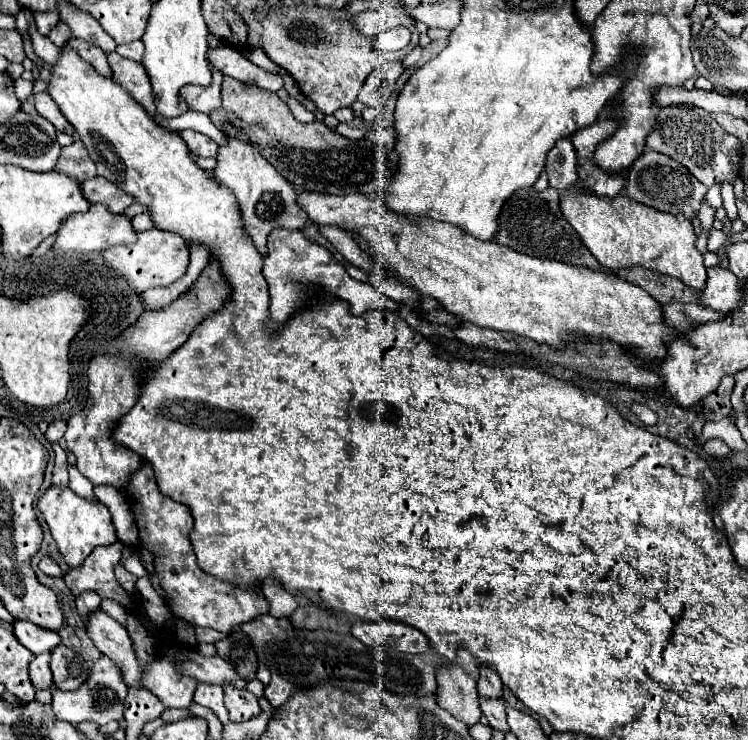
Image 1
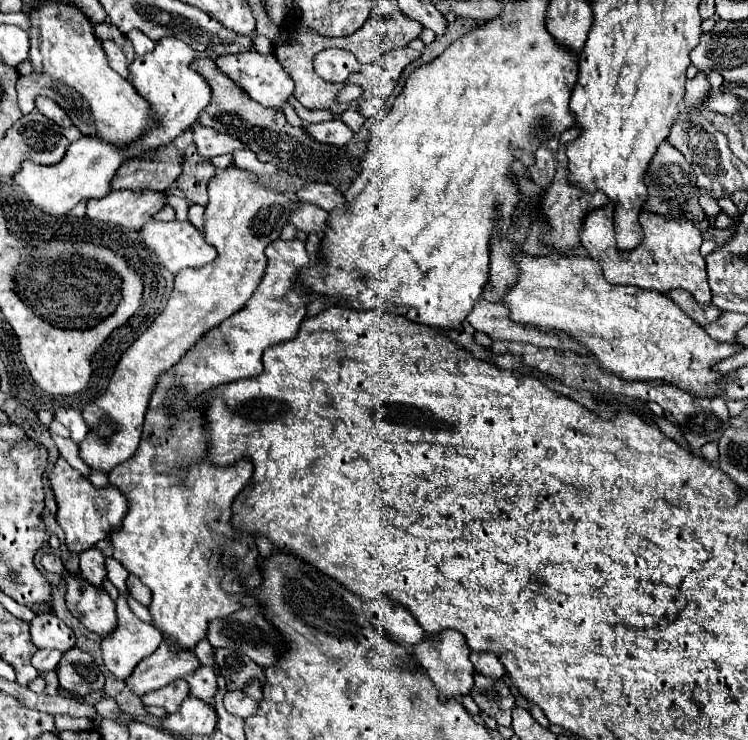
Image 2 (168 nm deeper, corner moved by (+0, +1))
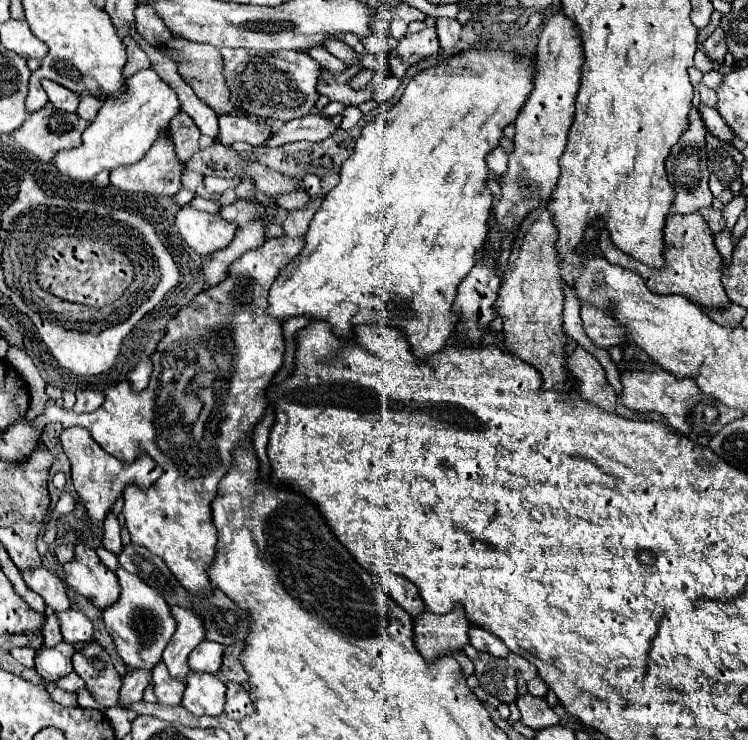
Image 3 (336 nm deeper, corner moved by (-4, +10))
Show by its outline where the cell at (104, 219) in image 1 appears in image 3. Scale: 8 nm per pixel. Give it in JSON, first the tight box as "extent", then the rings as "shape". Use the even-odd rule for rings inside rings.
{"extent":[111,132,183,196],"shape":[[[161,132],[161,136],[153,142],[151,150],[137,160],[137,164],[129,164],[125,168],[115,168],[111,172],[111,184],[125,190],[125,192],[145,192],[153,196],[173,196],[181,188],[181,174],[183,164],[177,160],[173,140],[169,140],[169,132]]]}

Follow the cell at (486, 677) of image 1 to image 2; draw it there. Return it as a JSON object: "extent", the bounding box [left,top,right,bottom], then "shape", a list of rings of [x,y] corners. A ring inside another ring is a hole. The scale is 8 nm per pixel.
{"extent":[471,653,505,679],"shape":[[[471,653],[471,661],[473,661],[475,671],[485,677],[501,679],[505,675],[503,665],[499,663],[499,659],[493,653]]]}

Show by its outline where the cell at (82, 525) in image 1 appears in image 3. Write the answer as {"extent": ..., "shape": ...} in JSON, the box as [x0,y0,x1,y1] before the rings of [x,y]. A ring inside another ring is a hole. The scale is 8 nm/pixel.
{"extent":[61,426,161,524],"shape":[[[81,426],[65,428],[63,434],[61,434],[61,444],[63,444],[63,450],[65,450],[69,462],[71,462],[71,476],[73,476],[75,490],[81,496],[81,504],[87,508],[87,514],[89,514],[93,524],[99,524],[99,522],[105,520],[111,506],[123,494],[123,488],[127,484],[137,484],[139,488],[145,490],[153,484],[153,480],[157,480],[157,476],[161,472],[161,468],[157,468],[157,462],[151,456],[145,456],[145,454],[141,454],[137,458],[137,462],[117,460],[115,456],[107,454],[93,440],[93,436]]]}

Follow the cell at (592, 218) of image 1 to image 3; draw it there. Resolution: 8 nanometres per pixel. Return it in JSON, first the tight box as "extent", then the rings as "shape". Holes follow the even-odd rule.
{"extent":[599,212,729,308],"shape":[[[697,212],[695,214],[671,214],[667,218],[667,224],[665,224],[667,266],[663,270],[647,268],[643,262],[621,252],[617,246],[613,246],[613,242],[609,240],[609,234],[605,230],[601,230],[601,234],[599,234],[599,248],[611,264],[637,272],[645,280],[645,284],[651,288],[653,294],[681,294],[687,300],[691,300],[703,308],[729,308],[729,298],[721,284],[723,258],[721,258],[719,250],[715,248],[713,234],[711,234],[707,222]]]}

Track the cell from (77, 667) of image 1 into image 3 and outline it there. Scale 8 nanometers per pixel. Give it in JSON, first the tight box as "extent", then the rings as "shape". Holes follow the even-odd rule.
{"extent":[73,642,121,708],"shape":[[[93,642],[85,650],[73,654],[73,670],[85,680],[91,696],[105,708],[117,706],[121,678],[101,644]]]}

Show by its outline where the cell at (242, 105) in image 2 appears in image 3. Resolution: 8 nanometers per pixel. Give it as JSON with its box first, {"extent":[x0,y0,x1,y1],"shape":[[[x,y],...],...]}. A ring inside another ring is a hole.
{"extent":[167,36,235,114],"shape":[[[173,36],[167,44],[185,56],[179,64],[179,74],[195,90],[195,94],[217,114],[233,112],[235,108],[229,102],[229,90],[221,74],[219,50],[209,44],[177,40],[177,36]]]}

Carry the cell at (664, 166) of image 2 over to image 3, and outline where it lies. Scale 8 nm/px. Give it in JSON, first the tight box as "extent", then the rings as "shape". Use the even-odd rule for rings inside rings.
{"extent":[665,110,713,212],"shape":[[[691,110],[691,126],[689,130],[679,138],[679,142],[671,148],[671,154],[665,162],[667,166],[667,174],[669,180],[677,192],[675,200],[673,200],[673,212],[697,212],[701,208],[711,206],[713,194],[709,190],[709,170],[705,164],[705,144],[707,144],[707,126],[701,118],[701,114],[697,110]]]}

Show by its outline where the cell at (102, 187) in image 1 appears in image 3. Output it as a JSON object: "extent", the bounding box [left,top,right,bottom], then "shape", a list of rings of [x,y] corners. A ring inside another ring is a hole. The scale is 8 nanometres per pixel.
{"extent":[169,110,201,162],"shape":[[[183,110],[169,122],[169,136],[175,142],[177,156],[181,162],[187,162],[199,150],[201,132],[191,120],[191,116]]]}

